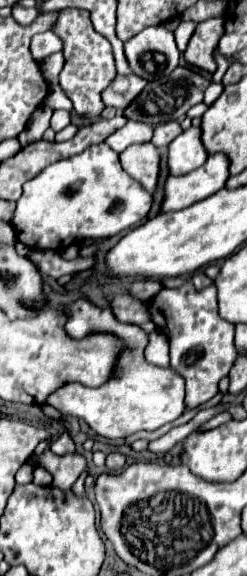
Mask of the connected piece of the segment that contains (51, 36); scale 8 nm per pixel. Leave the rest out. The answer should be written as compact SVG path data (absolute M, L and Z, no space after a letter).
M44 32L44 34L36 34L30 42L30 52L32 52L32 58L36 62L44 60L46 56L54 54L54 52L60 52L64 46L62 46L62 40L54 34L54 32Z

